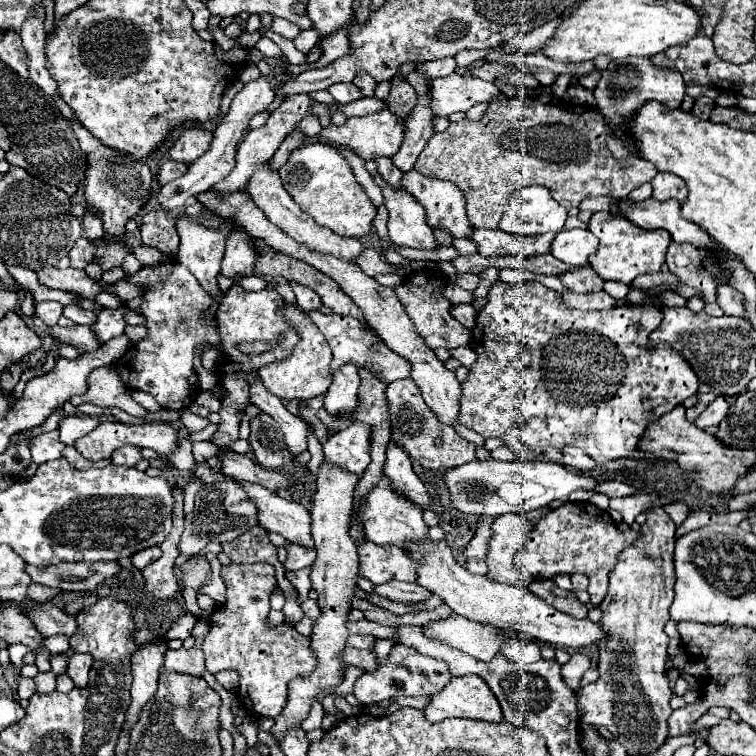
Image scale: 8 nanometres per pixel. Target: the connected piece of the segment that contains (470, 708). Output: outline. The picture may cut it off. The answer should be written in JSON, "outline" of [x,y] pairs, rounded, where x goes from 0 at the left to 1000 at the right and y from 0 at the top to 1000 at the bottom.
{"outline":[[[634,894],[599,897],[583,918],[567,923],[560,942],[567,955],[583,955],[589,950],[626,950],[642,955],[665,952],[657,923]]]}

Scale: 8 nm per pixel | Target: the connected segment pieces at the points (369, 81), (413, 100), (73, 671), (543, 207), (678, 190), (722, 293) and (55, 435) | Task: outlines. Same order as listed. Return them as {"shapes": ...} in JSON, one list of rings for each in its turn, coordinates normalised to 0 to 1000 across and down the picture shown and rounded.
{"shapes":[[[[483,95],[478,101],[472,101],[472,106],[467,106],[467,111],[478,119],[480,127],[493,127],[496,124],[496,114],[499,108],[491,101],[483,101]]],[[[517,106],[517,124],[512,130],[512,143],[528,156],[528,161],[536,159],[536,148],[544,148],[552,138],[552,124],[546,114],[536,106]]],[[[97,865],[89,878],[89,894],[99,902],[99,910],[115,907],[115,892],[123,878],[123,870],[118,865]]],[[[700,246],[687,251],[668,275],[660,304],[705,312],[718,307],[742,307],[750,278],[737,270],[724,249]]],[[[872,228],[866,235],[864,235],[864,262],[872,265],[872,267],[880,267],[880,265],[898,265],[898,267],[906,267],[909,265],[909,243],[906,238],[901,238],[898,233],[893,230],[885,230],[885,228]]],[[[962,376],[948,378],[948,402],[959,410],[959,415],[985,418],[980,389],[975,384],[970,384],[967,378],[962,378]]],[[[78,569],[62,571],[62,574],[52,574],[46,579],[38,582],[38,593],[41,593],[41,606],[46,614],[57,614],[65,608],[73,608],[81,603],[86,587],[78,582]]]]}

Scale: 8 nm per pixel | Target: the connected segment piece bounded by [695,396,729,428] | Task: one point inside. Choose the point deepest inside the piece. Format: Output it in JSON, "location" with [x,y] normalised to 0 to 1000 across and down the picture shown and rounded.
{"location":[946,545]}

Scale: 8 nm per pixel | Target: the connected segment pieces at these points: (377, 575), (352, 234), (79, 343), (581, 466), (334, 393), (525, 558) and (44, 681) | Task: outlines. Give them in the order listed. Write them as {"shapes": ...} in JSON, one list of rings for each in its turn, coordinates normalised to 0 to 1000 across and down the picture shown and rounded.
{"shapes":[[[[483,709],[472,717],[475,725],[475,762],[493,772],[509,772],[515,767],[549,770],[549,743],[533,725],[501,722]]],[[[425,190],[398,193],[385,201],[382,214],[369,225],[369,233],[390,270],[419,296],[462,315],[478,315],[491,307],[499,275],[488,265],[478,243],[472,243],[462,214],[448,198]]],[[[70,431],[65,434],[65,442],[86,455],[94,455],[99,460],[104,460],[107,466],[120,466],[128,463],[128,447],[123,444],[118,431],[99,431],[99,434],[81,434],[81,431]]],[[[747,590],[742,598],[745,598],[745,614],[750,619],[761,619],[761,622],[784,622],[787,619],[787,611],[774,598],[769,598],[769,593],[763,593],[763,590]]],[[[459,479],[454,484],[448,484],[440,492],[440,505],[430,521],[430,534],[427,540],[438,548],[446,550],[448,545],[456,548],[467,548],[467,542],[472,540],[472,513],[475,513],[478,503],[472,495],[472,484],[467,479]]],[[[750,664],[742,672],[726,675],[713,685],[708,701],[700,706],[700,714],[694,714],[694,720],[684,728],[681,746],[700,754],[708,765],[731,765],[739,759],[763,757],[774,759],[782,770],[782,799],[792,802],[803,783],[803,757],[808,757],[811,741],[816,741],[816,733],[829,720],[837,720],[840,712],[843,696],[835,696],[829,717],[829,704],[819,701],[806,677],[792,675],[782,664]]],[[[52,889],[46,894],[46,905],[49,905],[52,918],[67,918],[75,905],[75,892],[73,889]]]]}

